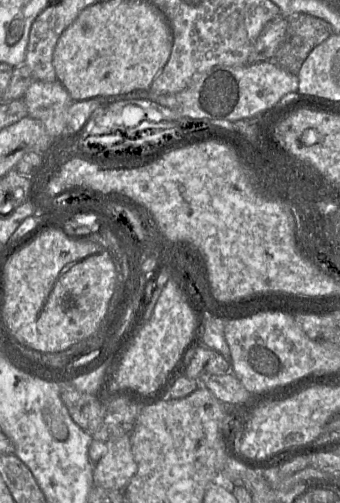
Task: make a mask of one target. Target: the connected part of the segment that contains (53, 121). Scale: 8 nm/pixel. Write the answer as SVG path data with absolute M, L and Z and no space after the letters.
M35 80L22 100L28 110L27 117L43 123L51 138L67 132L67 111L73 100L60 82Z

